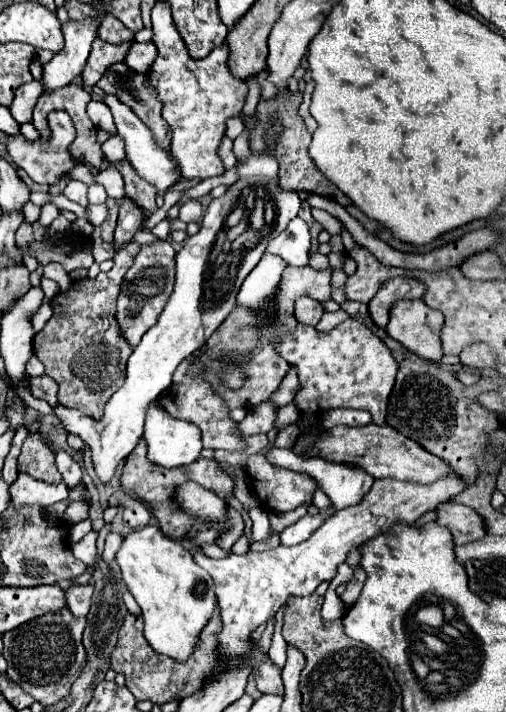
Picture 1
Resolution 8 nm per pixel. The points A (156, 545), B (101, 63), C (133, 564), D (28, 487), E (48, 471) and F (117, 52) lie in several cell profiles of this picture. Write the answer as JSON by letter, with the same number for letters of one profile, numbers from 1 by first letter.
{"A":1,"B":2,"C":1,"D":3,"E":4,"F":2}

